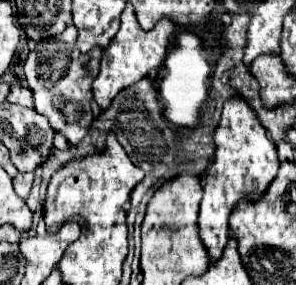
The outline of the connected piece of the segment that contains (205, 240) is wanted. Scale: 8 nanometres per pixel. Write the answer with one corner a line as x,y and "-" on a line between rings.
229,99
221,113
221,123
213,135
215,139
215,159
213,165
203,175
203,201
199,211
199,239
211,261
223,255
225,243
229,241
229,215
239,201
257,201
275,179
279,169
277,147
267,137
265,127
257,121
255,113
249,109
245,99

